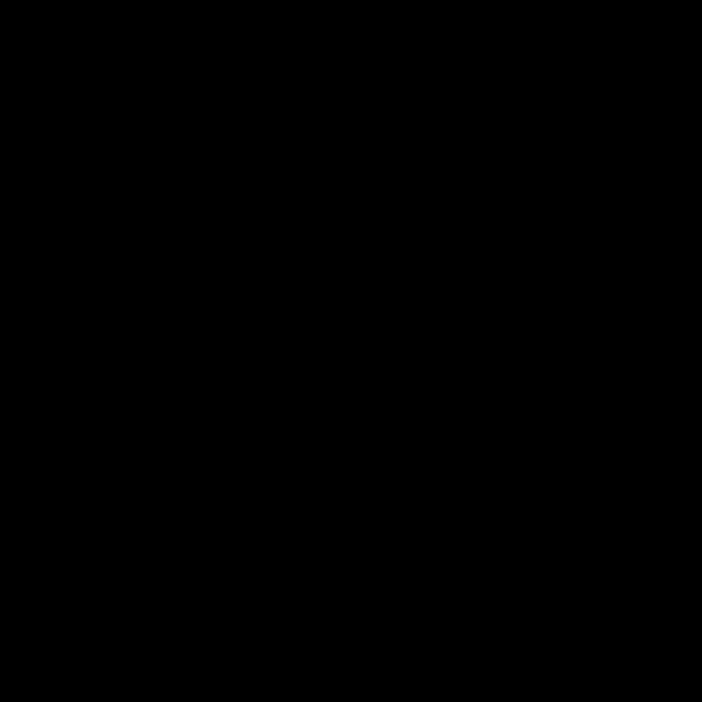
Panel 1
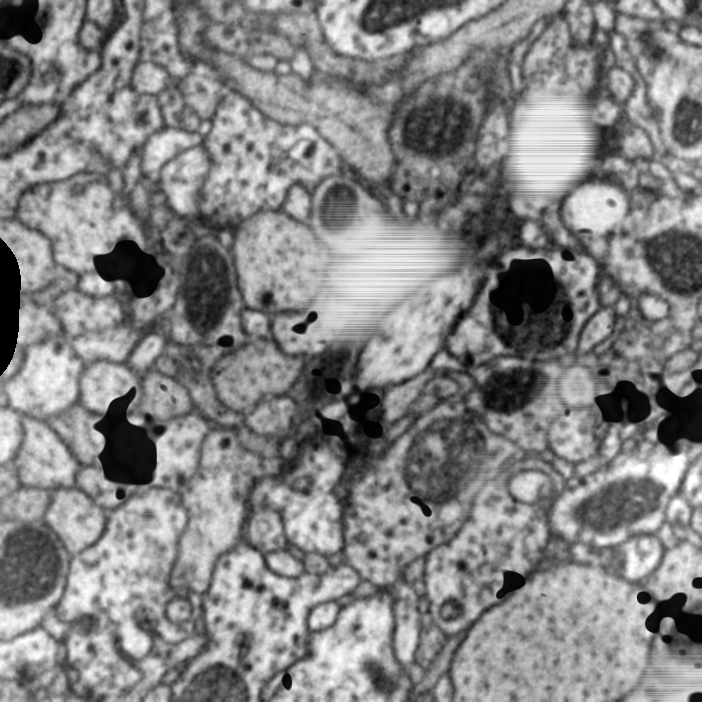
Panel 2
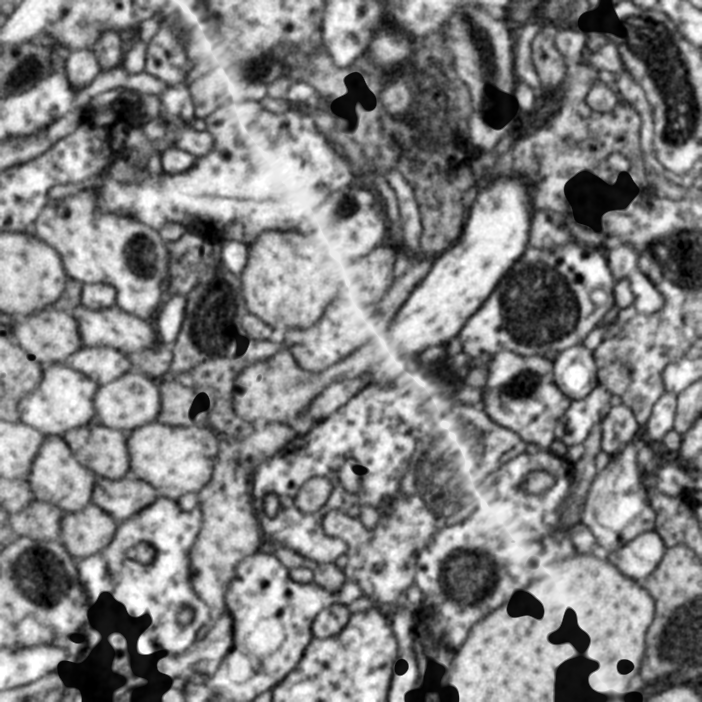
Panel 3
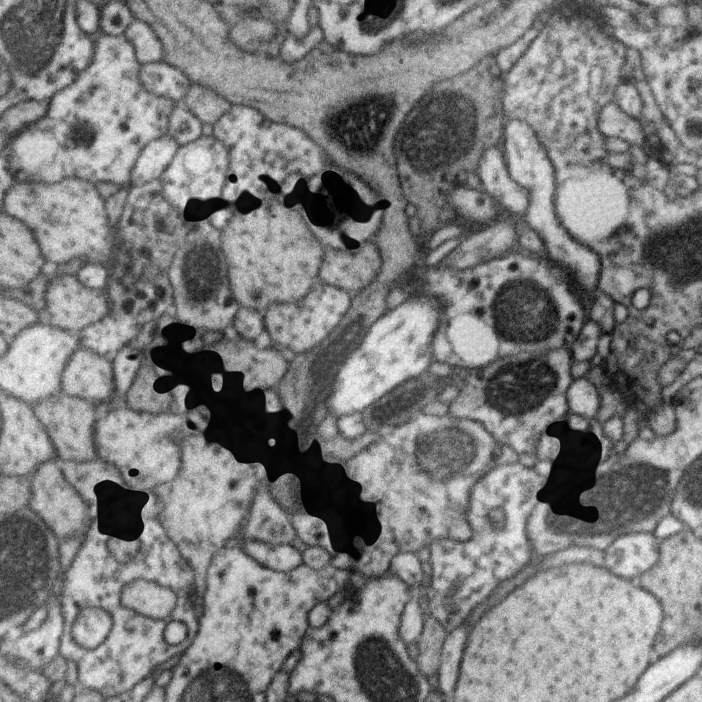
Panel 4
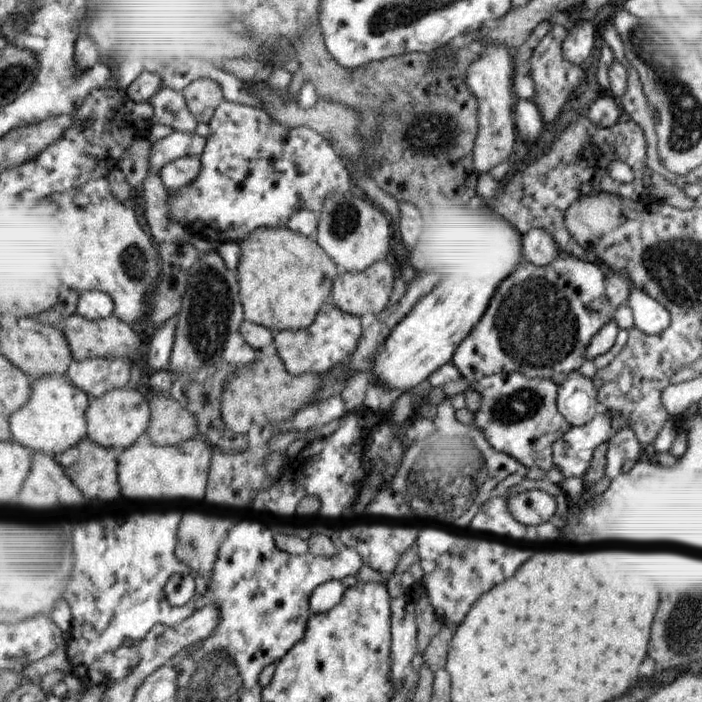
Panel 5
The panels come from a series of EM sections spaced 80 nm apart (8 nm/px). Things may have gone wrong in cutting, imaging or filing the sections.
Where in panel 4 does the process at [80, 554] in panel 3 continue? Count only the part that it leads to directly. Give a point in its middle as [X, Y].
[54, 498]

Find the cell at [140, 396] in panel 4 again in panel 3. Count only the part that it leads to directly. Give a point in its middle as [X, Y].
[180, 406]

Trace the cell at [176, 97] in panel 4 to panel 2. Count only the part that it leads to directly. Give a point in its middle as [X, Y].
[149, 78]

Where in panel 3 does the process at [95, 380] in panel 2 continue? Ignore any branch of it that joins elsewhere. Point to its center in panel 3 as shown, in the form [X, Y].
[132, 400]

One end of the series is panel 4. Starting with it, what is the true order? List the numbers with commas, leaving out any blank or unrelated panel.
4, 2, 5, 3

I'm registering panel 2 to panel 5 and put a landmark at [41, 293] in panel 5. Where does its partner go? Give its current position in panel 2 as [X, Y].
[41, 275]

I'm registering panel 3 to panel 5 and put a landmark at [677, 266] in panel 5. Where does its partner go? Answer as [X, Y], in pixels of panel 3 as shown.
[674, 252]

